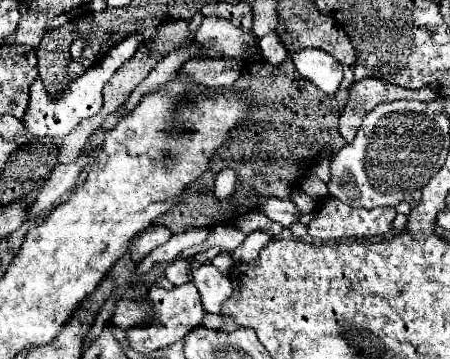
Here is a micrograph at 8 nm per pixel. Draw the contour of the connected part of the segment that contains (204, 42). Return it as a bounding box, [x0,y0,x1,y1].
[194,17,258,57]

